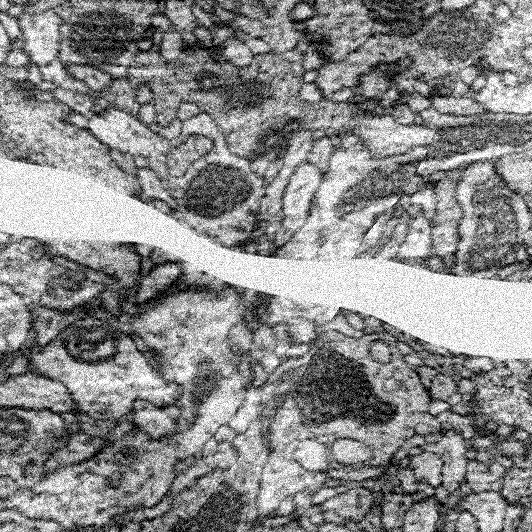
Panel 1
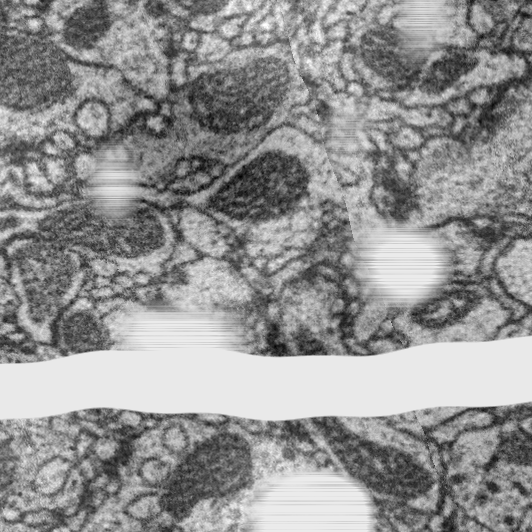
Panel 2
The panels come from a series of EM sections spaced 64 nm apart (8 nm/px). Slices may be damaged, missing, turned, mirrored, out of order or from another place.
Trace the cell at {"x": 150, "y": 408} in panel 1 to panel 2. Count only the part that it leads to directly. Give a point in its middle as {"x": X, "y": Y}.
{"x": 364, "y": 327}

